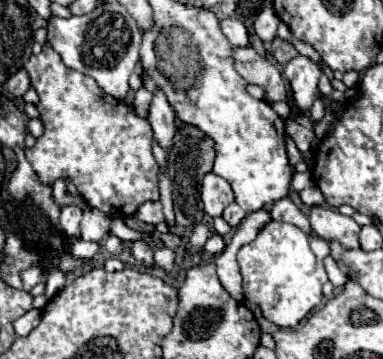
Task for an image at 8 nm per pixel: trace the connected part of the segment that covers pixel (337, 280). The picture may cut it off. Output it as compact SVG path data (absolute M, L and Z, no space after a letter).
M328 256L328 258L324 260L324 264L326 264L326 272L328 272L328 278L330 278L330 282L334 284L334 288L336 288L336 290L342 290L342 288L346 286L348 278L338 270L338 266L336 266L336 262L334 262L332 256Z

